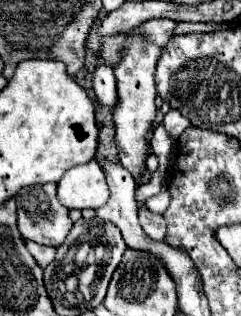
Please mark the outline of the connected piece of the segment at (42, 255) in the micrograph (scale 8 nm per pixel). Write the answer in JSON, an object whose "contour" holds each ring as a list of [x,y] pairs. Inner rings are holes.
{"contour":[[[26,241],[24,245],[26,245],[26,249],[30,251],[30,255],[36,259],[36,263],[38,263],[42,269],[48,267],[48,265],[54,261],[56,249],[48,247],[48,245],[38,245],[38,243],[32,243],[32,241]]]}

